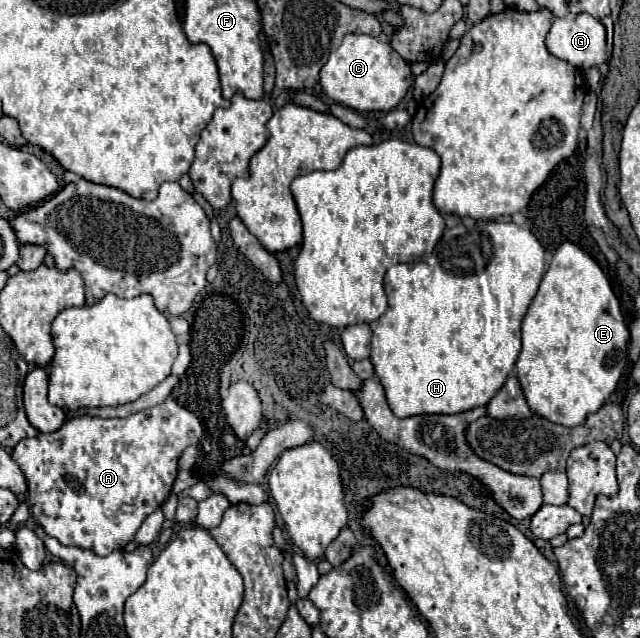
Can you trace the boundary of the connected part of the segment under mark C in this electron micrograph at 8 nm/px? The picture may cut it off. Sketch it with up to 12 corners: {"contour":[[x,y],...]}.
{"contour":[[346,34],[320,70],[324,94],[388,112],[410,66],[388,44]]}

